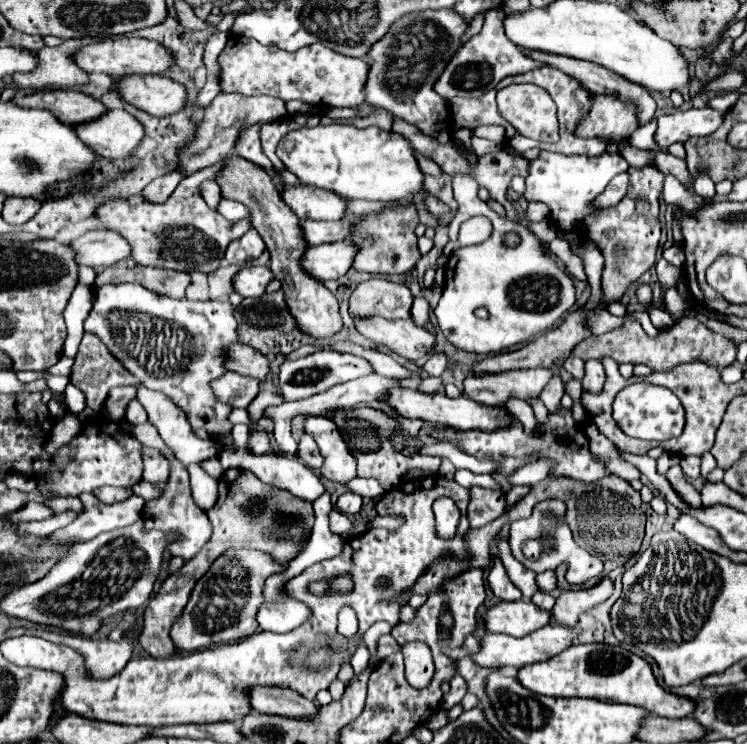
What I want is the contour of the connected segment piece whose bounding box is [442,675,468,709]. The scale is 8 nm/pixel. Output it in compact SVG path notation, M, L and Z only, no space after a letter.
M456 675L456 677L450 681L450 693L442 699L442 709L450 709L450 707L454 707L456 703L460 703L466 693L468 693L466 679L460 677L460 675Z

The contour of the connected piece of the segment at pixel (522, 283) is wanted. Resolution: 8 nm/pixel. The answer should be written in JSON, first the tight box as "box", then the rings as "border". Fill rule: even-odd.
{"box":[434,175,576,353],"border":[[[454,175],[454,199],[458,201],[458,213],[450,221],[450,239],[458,239],[460,225],[476,215],[484,215],[492,221],[492,235],[476,245],[458,247],[446,263],[446,281],[442,297],[434,309],[440,331],[456,347],[474,353],[500,353],[514,345],[530,341],[534,335],[550,329],[574,303],[576,287],[574,279],[550,257],[542,241],[526,227],[512,223],[510,219],[498,217],[488,203],[478,197],[478,183],[472,183],[468,175]],[[518,231],[522,243],[514,249],[504,245],[504,235]],[[486,307],[490,319],[478,319],[474,311]]]}

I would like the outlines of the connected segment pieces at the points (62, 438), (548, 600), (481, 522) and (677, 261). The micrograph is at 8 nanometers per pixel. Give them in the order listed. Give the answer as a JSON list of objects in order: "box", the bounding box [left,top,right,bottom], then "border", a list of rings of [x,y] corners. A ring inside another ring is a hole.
[{"box":[44,413,80,454],"border":[[[66,413],[64,419],[58,419],[58,423],[55,423],[47,444],[44,445],[48,454],[56,452],[58,445],[64,445],[68,439],[72,439],[72,435],[76,435],[76,431],[80,431],[80,419],[76,413]]]},{"box":[532,591,556,609],"border":[[[538,591],[534,597],[532,597],[532,603],[534,605],[538,605],[540,609],[552,609],[554,607],[554,603],[556,603],[556,597],[552,597],[550,593],[546,593],[546,591]]]},{"box":[468,487,506,527],"border":[[[472,487],[468,505],[470,527],[484,527],[486,523],[498,519],[504,513],[504,507],[506,507],[506,495],[502,491]]]},{"box":[663,244,686,267],"border":[[[674,244],[670,248],[665,249],[663,251],[663,258],[676,267],[683,267],[686,260],[683,246],[681,249],[681,245]]]}]

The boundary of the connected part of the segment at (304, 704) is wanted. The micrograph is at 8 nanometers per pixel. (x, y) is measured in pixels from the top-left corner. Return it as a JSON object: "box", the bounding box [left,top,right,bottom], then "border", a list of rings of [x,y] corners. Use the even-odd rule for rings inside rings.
{"box":[252,687,318,719],"border":[[[258,687],[252,691],[252,707],[256,707],[258,713],[290,719],[312,719],[318,713],[316,703],[282,687]]]}

